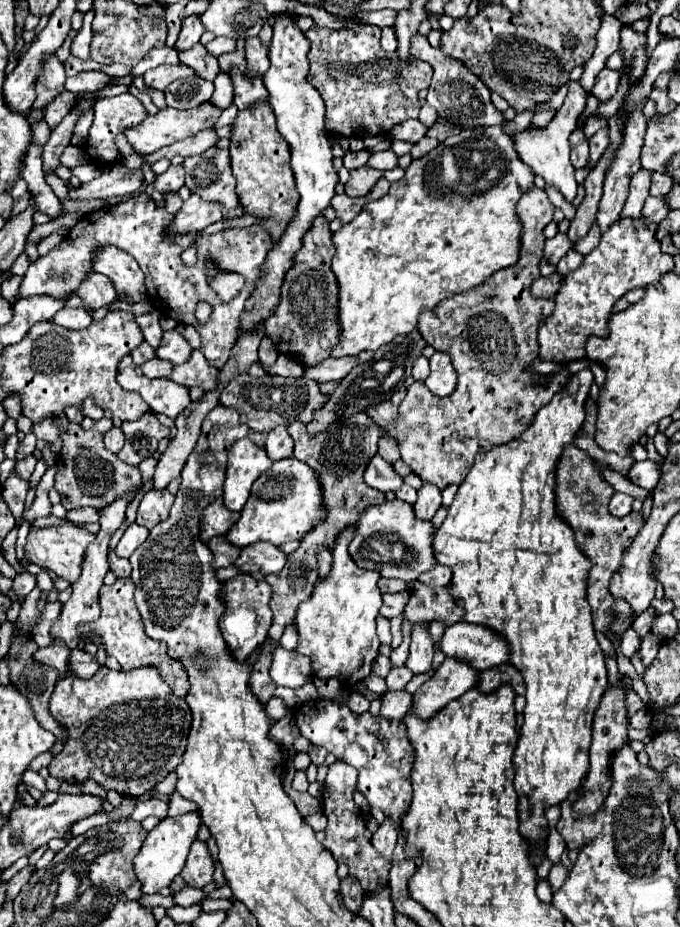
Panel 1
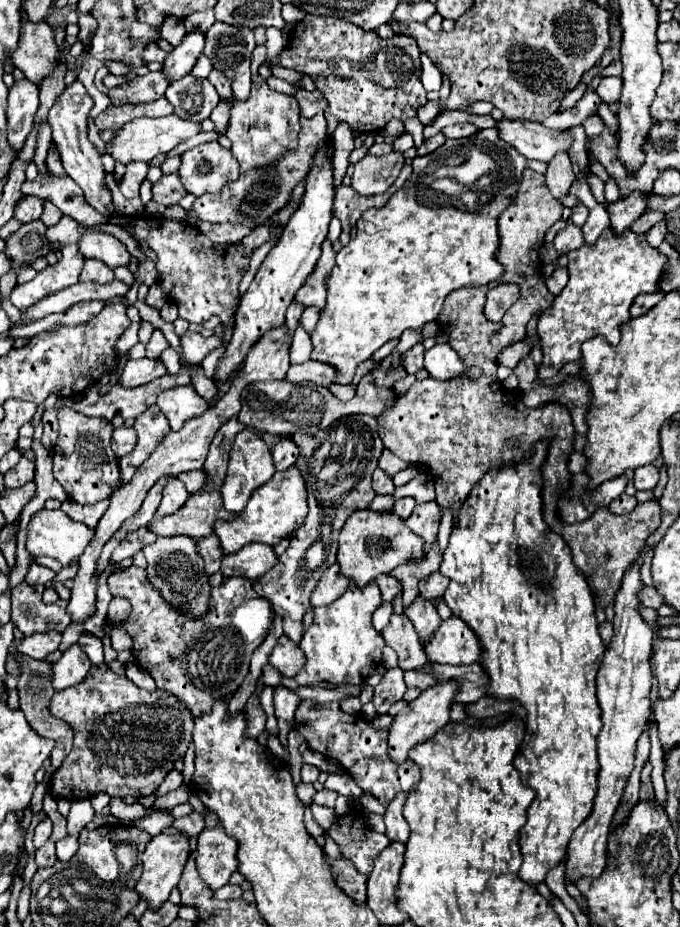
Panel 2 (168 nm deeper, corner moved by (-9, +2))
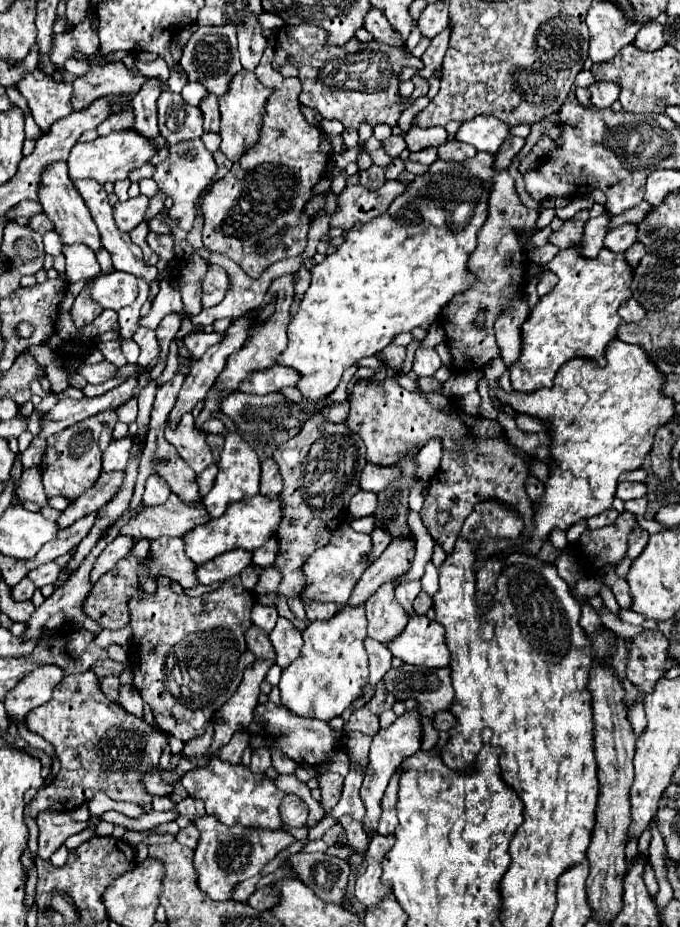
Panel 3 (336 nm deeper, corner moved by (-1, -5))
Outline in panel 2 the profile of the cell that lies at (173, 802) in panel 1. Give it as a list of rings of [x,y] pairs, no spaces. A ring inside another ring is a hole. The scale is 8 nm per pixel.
[[[192,812],[190,816],[184,816],[184,818],[174,820],[174,826],[180,832],[186,832],[188,836],[198,836],[204,830],[204,818],[198,812]]]

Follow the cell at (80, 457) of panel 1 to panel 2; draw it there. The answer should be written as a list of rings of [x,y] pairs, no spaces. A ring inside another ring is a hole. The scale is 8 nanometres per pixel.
[[[64,406],[58,410],[58,424],[58,440],[52,450],[54,478],[62,484],[68,496],[80,504],[94,504],[110,498],[120,480],[118,458],[110,448],[110,438],[114,432],[112,422],[106,418],[88,418]]]

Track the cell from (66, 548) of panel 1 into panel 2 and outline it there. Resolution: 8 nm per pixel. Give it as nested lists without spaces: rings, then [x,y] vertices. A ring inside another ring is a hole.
[[[62,510],[32,514],[26,528],[26,550],[36,556],[52,556],[68,566],[84,552],[94,530],[70,520]]]

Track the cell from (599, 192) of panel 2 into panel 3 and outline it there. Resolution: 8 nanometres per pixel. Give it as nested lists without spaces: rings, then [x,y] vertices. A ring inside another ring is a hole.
[[[582,209],[578,211],[570,221],[564,221],[564,225],[560,227],[560,231],[550,235],[550,243],[556,245],[558,249],[568,249],[568,247],[576,247],[582,241],[582,227],[586,225],[586,221],[590,219],[590,211]]]

